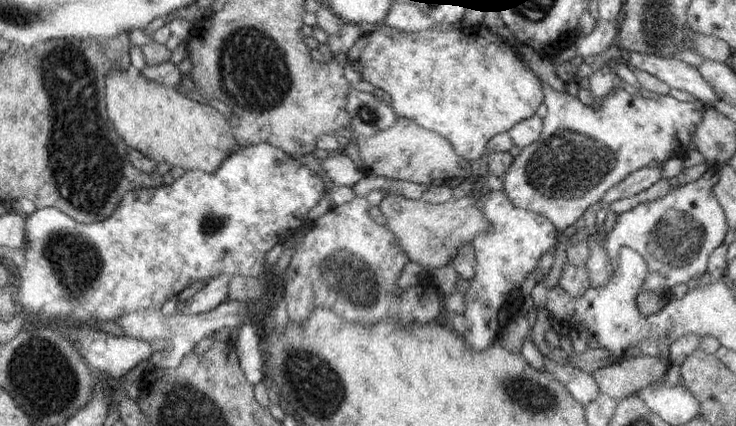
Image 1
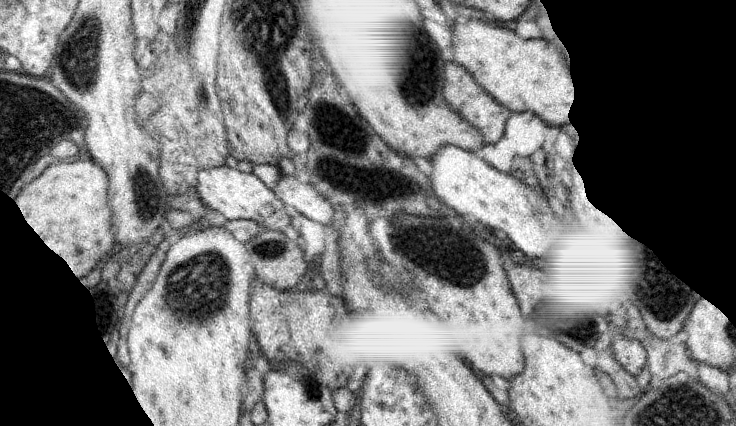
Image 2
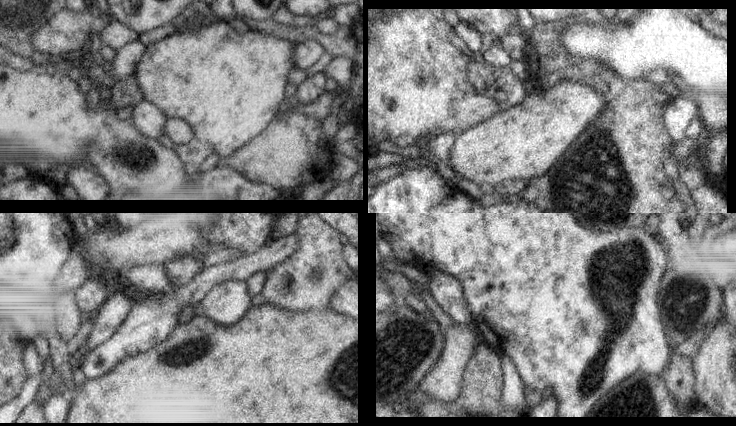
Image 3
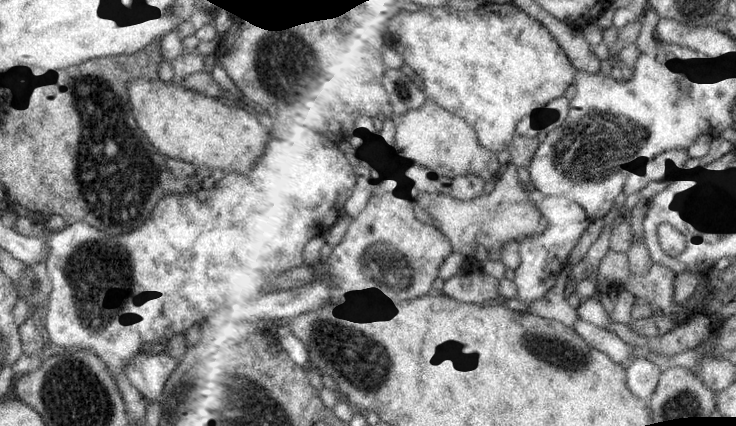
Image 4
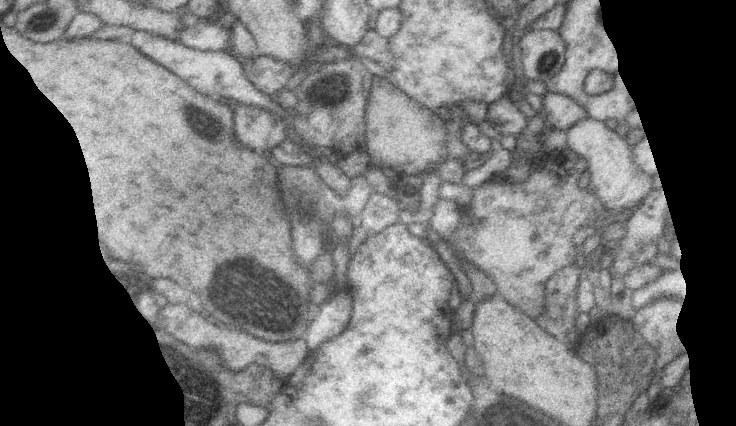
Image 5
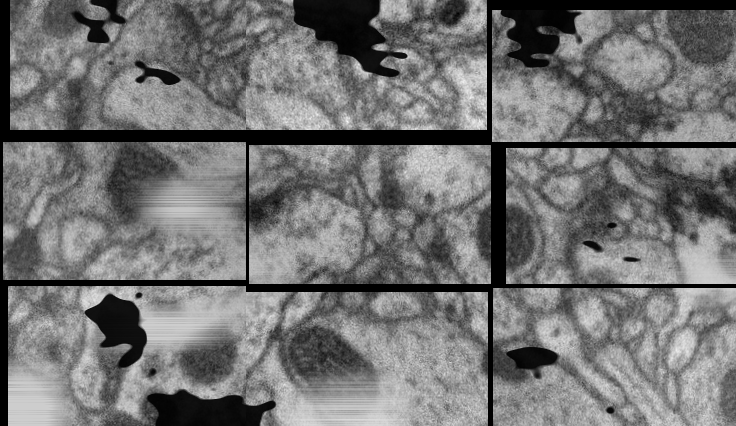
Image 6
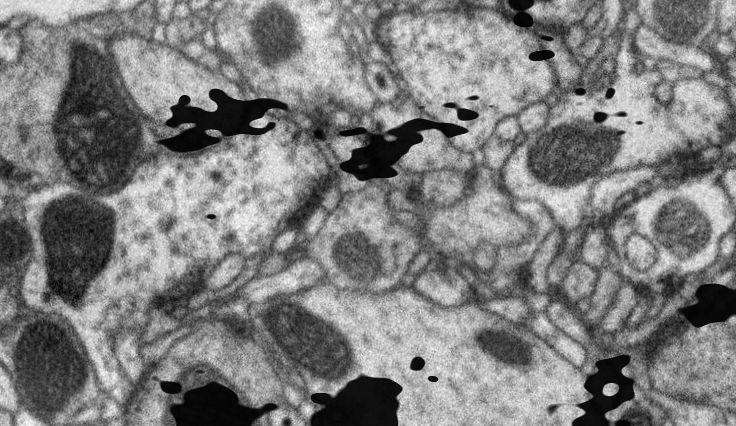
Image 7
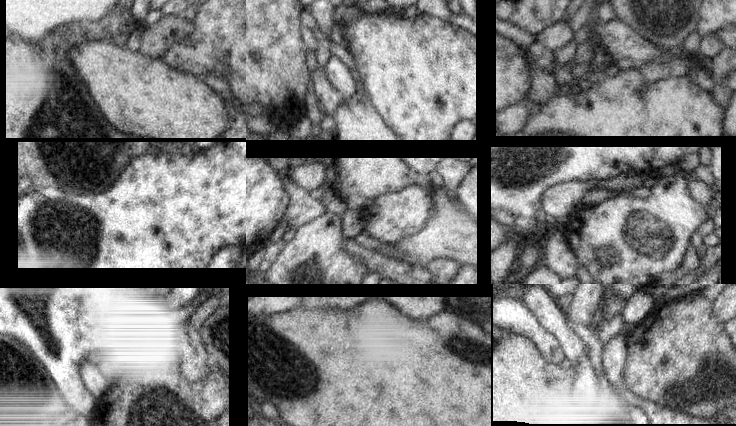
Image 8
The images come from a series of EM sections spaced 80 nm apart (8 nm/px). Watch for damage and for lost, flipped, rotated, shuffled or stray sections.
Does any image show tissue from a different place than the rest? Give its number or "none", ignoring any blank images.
2

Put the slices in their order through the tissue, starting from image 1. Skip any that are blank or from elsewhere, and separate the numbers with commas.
1, 4, 7, 8, 3, 5, 6

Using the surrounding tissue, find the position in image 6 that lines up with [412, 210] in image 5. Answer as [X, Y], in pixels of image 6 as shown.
[370, 191]

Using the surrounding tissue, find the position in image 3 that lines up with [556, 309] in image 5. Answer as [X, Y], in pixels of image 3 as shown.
[494, 90]

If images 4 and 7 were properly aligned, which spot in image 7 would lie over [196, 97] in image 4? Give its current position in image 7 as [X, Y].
[183, 64]

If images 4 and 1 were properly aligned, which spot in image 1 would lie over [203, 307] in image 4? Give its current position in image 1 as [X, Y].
[176, 292]

